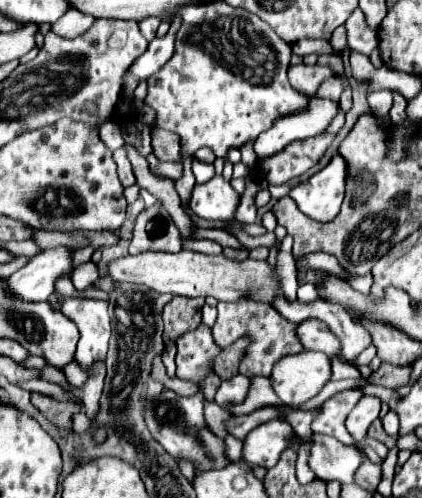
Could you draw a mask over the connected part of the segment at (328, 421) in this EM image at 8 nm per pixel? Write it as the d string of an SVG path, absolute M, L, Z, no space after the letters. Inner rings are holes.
M347 389L341 391L333 397L329 397L319 409L321 413L317 415L317 421L313 421L313 431L321 431L325 435L335 437L337 441L353 447L361 447L357 441L353 441L345 429L345 417L349 411L357 405L357 401L363 397L361 389Z

